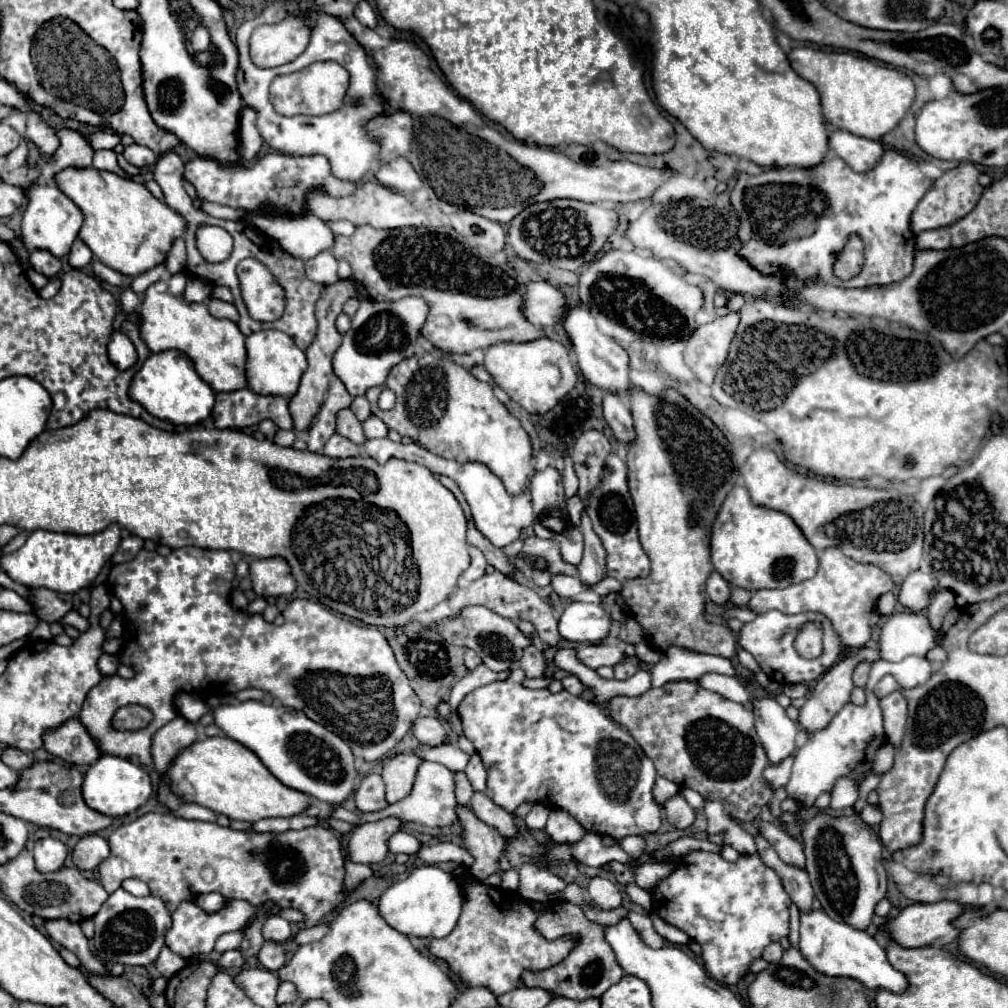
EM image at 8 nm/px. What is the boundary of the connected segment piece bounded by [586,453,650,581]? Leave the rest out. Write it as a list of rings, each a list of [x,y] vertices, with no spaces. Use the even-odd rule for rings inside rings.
[[[610,453],[606,459],[606,473],[602,485],[592,493],[590,503],[586,507],[594,531],[602,539],[602,545],[608,553],[608,575],[626,581],[626,579],[636,579],[636,577],[646,577],[650,571],[650,559],[644,553],[640,541],[638,541],[638,527],[636,527],[636,513],[634,513],[634,503],[628,491],[628,467],[626,461],[620,459],[616,453]]]

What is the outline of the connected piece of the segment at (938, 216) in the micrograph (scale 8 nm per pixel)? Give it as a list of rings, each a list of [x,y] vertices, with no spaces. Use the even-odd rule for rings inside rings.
[[[962,163],[956,169],[946,171],[940,179],[936,179],[932,189],[924,195],[924,199],[916,205],[916,209],[912,213],[912,231],[920,233],[920,231],[928,231],[928,229],[942,229],[942,227],[954,225],[962,217],[966,217],[976,207],[976,203],[980,201],[980,197],[984,193],[984,187],[978,183],[978,175],[980,175],[978,165]]]

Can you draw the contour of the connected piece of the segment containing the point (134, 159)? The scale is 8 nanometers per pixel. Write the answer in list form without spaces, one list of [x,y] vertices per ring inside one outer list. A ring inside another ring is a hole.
[[[130,145],[124,149],[124,159],[136,167],[144,167],[144,165],[154,165],[157,161],[157,156],[154,151],[150,151],[148,147],[142,145]]]

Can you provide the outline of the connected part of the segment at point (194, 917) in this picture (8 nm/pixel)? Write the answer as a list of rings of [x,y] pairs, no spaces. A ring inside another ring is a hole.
[[[228,899],[226,905],[222,909],[218,909],[216,913],[206,913],[202,911],[194,901],[184,901],[178,905],[178,909],[172,913],[172,927],[168,929],[166,933],[166,945],[178,953],[180,957],[184,959],[190,959],[194,955],[204,955],[204,953],[210,953],[214,949],[214,943],[216,939],[222,935],[222,933],[228,933],[228,931],[240,931],[244,929],[252,919],[256,919],[256,911],[258,909],[274,909],[274,903],[264,903],[260,907],[248,903],[248,901],[242,901],[242,899]]]

